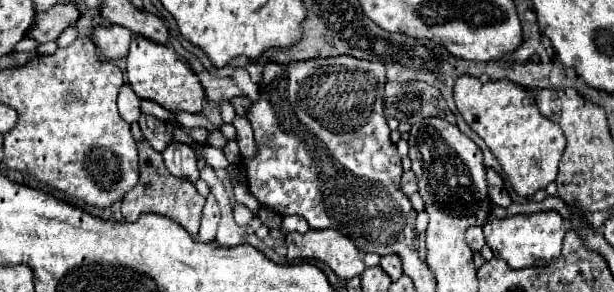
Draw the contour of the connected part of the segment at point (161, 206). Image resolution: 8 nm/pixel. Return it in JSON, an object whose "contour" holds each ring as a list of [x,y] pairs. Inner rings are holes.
{"contour":[[[141,141],[137,147],[139,147],[139,185],[123,197],[123,205],[121,205],[123,217],[127,221],[135,221],[139,219],[141,213],[159,213],[159,215],[171,217],[195,237],[199,231],[201,209],[203,209],[205,199],[197,193],[193,183],[169,175],[169,171],[163,165],[163,157],[155,153],[147,141]]]}

